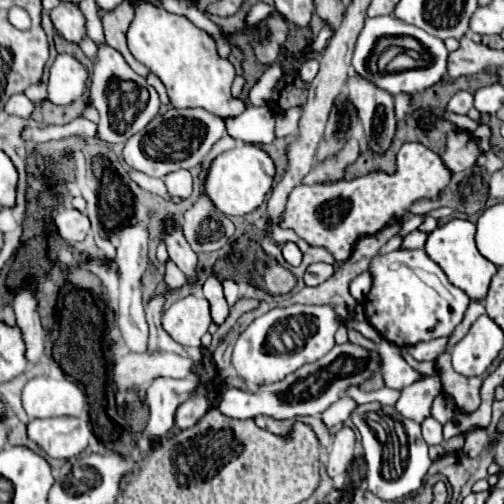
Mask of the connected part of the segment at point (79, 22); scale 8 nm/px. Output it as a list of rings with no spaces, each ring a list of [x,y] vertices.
[[[62,1],[56,9],[52,9],[50,13],[50,19],[54,23],[54,27],[58,29],[58,33],[72,41],[72,43],[80,43],[82,37],[86,37],[86,31],[84,31],[84,17],[80,13],[80,9],[70,3],[70,1]]]

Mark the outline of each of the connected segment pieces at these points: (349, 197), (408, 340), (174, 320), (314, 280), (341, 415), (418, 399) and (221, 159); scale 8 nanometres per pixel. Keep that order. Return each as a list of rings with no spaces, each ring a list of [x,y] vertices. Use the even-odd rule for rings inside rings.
[[[404,143],[402,149],[398,151],[398,163],[394,173],[384,173],[384,171],[372,171],[368,175],[362,175],[352,181],[334,181],[334,183],[324,183],[324,185],[298,185],[286,203],[284,215],[280,219],[280,227],[284,229],[294,229],[300,239],[304,239],[312,247],[324,247],[328,249],[338,263],[348,259],[352,253],[352,247],[360,235],[374,235],[376,231],[384,229],[392,219],[408,219],[408,207],[424,197],[438,199],[440,191],[448,185],[450,171],[444,167],[442,159],[430,151],[428,147],[420,143]]]
[[[396,249],[386,255],[378,253],[372,257],[368,273],[372,277],[372,287],[364,299],[366,319],[386,341],[398,347],[448,337],[462,323],[470,305],[470,297],[448,281],[446,273],[424,249]]]
[[[184,297],[162,315],[164,331],[176,343],[188,347],[200,347],[200,337],[208,331],[210,325],[210,307],[204,297]]]
[[[314,263],[306,269],[306,275],[304,275],[304,283],[314,287],[314,285],[320,285],[324,283],[330,275],[334,273],[334,267],[328,265],[328,263]]]
[[[344,397],[344,399],[336,401],[332,407],[328,407],[328,411],[322,413],[322,421],[326,423],[326,427],[338,425],[338,423],[342,423],[342,421],[348,419],[352,407],[356,407],[356,403],[350,397]]]
[[[438,375],[424,377],[420,383],[406,387],[394,405],[396,411],[416,423],[422,423],[430,415],[430,407],[434,397],[440,395],[440,379]]]
[[[240,143],[230,151],[220,153],[216,159],[212,159],[206,177],[204,177],[204,195],[212,201],[212,205],[232,217],[232,215],[248,215],[256,207],[262,205],[266,193],[272,189],[274,181],[274,163],[272,159],[252,143]]]

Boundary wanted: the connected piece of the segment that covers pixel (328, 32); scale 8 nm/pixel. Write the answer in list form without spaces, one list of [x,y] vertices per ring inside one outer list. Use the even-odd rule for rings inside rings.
[[[326,25],[326,27],[314,37],[314,41],[312,41],[310,47],[312,47],[312,49],[318,49],[318,51],[324,49],[324,47],[328,47],[328,41],[332,39],[332,35],[334,35],[334,29],[332,29],[330,25]]]

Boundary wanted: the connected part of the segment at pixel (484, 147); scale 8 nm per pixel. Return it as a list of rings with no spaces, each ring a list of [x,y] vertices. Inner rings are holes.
[[[480,124],[474,131],[474,138],[482,151],[488,151],[490,145],[490,129],[487,124]]]

